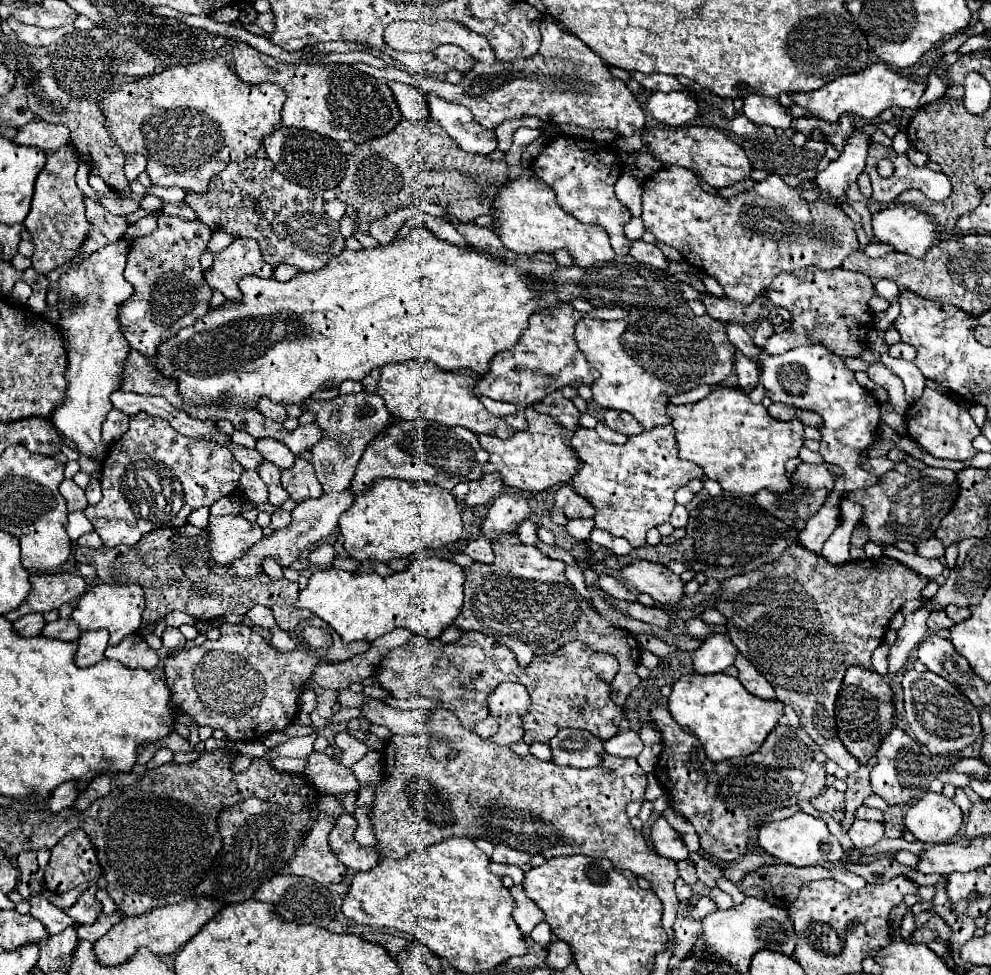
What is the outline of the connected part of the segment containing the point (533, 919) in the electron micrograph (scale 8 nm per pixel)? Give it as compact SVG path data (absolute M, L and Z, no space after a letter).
M514 885L510 889L512 897L514 897L514 903L516 903L516 909L512 911L512 917L514 921L518 923L520 931L524 935L530 935L530 931L544 921L544 911L540 911L536 907L536 903L532 903L532 899L528 899L528 895L524 893L524 887L522 885Z

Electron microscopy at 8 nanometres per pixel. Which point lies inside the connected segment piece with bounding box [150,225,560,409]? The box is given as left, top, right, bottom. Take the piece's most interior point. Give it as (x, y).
(423, 297)

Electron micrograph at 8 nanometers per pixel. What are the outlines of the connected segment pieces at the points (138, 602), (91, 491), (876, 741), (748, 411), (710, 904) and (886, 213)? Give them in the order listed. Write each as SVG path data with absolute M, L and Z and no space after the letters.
M100 584L90 589L76 605L72 619L80 625L82 631L94 631L94 629L108 629L110 631L110 645L120 643L126 635L132 635L142 625L142 613L144 613L144 591L136 584L126 587L114 587L114 584Z
M92 479L85 489L88 505L96 505L102 499L102 491L100 481Z
M858 665L848 667L836 699L836 723L838 737L860 763L866 763L876 753L882 739L890 733L892 715L894 715L892 689L884 681L884 677L880 677L876 671L862 669Z
M716 387L708 397L690 405L668 405L680 459L700 465L708 479L718 481L724 491L756 495L760 489L782 493L790 489L784 463L796 457L804 445L804 425L798 419L780 423L772 419L762 403L752 403L742 389Z
M700 897L700 901L696 903L696 907L694 907L694 911L692 911L692 917L694 917L694 919L702 919L702 917L706 917L708 913L712 913L714 909L718 909L718 907L716 907L716 903L714 903L710 897Z
M892 205L872 215L874 237L900 253L922 257L936 243L934 221L908 205Z

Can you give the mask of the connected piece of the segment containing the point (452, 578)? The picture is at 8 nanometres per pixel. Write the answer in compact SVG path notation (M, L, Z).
M424 557L414 561L408 569L380 577L378 573L348 573L336 567L322 569L310 575L306 589L300 591L296 599L296 609L308 609L322 621L326 621L344 643L350 641L374 641L396 627L406 627L424 639L436 639L440 633L454 623L454 619L462 611L462 585L464 585L464 571L460 565L438 559L438 557Z

